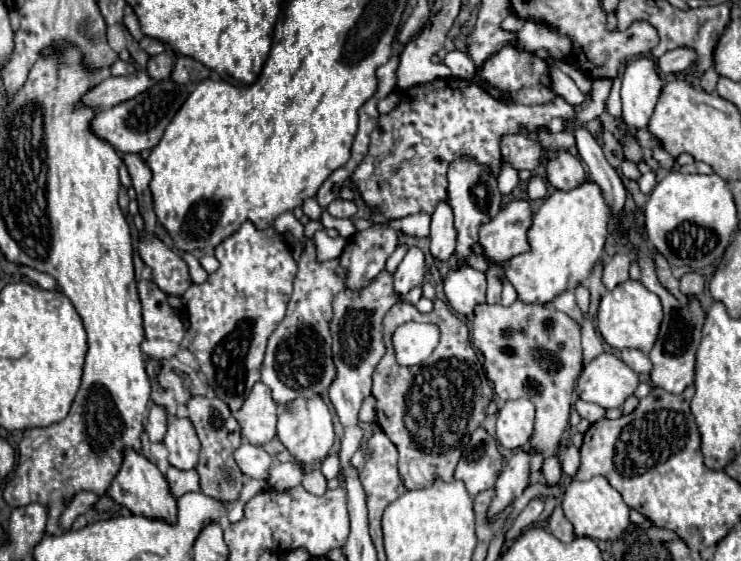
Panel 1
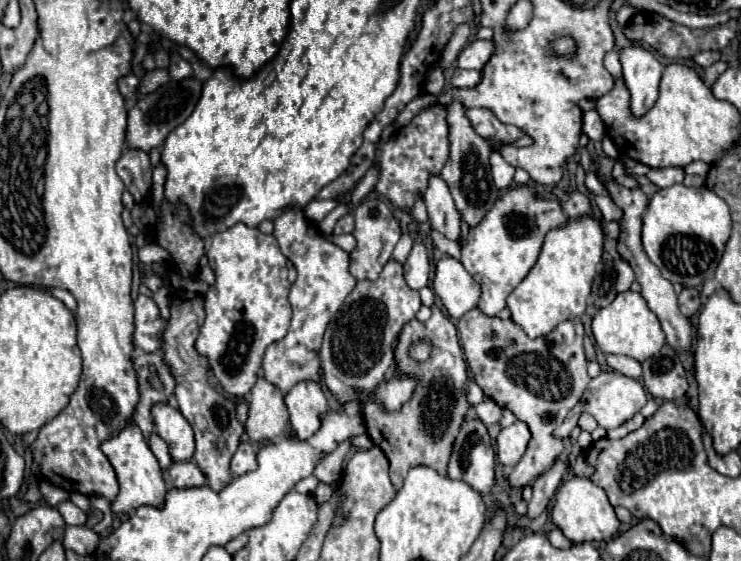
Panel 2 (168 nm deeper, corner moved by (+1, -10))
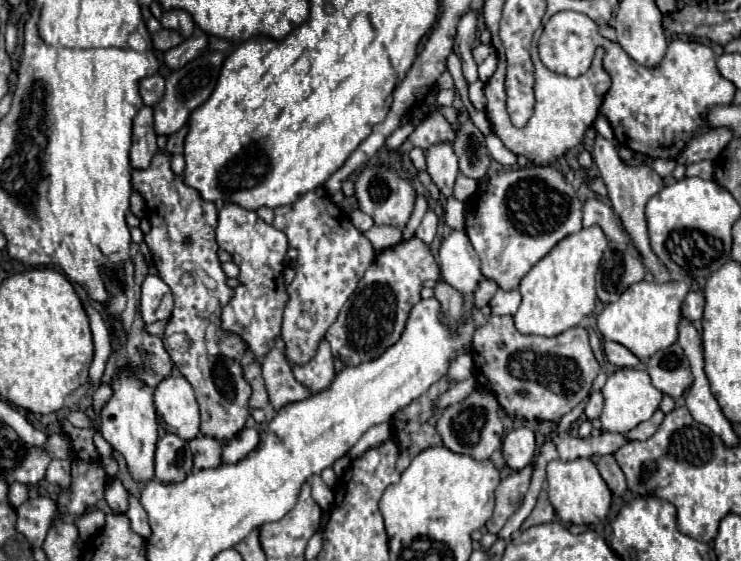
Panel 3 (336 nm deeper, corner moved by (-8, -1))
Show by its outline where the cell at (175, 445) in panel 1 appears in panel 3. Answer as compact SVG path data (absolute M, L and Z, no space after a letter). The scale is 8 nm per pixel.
M172 373L162 379L154 389L154 403L158 417L166 423L166 429L186 441L198 437L200 415L192 385L180 375Z

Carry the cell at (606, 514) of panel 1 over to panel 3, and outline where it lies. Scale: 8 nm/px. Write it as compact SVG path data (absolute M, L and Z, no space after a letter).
M590 459L550 461L546 465L546 483L548 483L548 501L552 503L560 521L574 525L592 525L606 519L612 505L612 493Z

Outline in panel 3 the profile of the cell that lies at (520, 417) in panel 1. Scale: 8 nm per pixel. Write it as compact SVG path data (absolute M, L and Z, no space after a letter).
M516 427L510 433L506 433L502 441L502 457L508 469L520 471L522 467L528 467L534 459L534 431L530 427Z

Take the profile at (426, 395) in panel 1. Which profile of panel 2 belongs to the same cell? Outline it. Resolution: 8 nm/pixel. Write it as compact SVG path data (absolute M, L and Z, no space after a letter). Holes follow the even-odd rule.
M431 306L431 310L433 314L427 322L417 322L417 320L407 322L395 346L393 376L413 378L417 382L413 396L397 412L385 412L385 408L381 408L381 404L373 400L367 402L363 412L367 434L373 440L373 444L385 452L391 464L391 482L397 490L401 490L401 484L409 468L415 468L415 466L429 466L441 472L441 476L447 474L447 464L453 452L457 432L461 430L461 424L465 422L465 416L471 408L467 400L469 382L471 382L469 366L465 362L465 354L459 344L457 328L437 306ZM421 336L431 340L433 352L427 362L417 364L415 360L409 358L407 348L411 342L415 342Z

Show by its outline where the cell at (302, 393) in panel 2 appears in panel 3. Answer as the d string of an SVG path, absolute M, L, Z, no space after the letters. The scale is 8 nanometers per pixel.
M326 339L320 341L316 355L304 365L292 365L294 377L312 391L326 389L334 379L334 359Z

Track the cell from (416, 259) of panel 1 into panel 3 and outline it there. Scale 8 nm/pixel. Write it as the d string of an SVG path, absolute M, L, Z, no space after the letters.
M428 207L420 227L416 229L416 237L422 239L424 243L432 243L432 239L436 235L436 227L438 227L438 215L436 215L436 211L432 207Z

